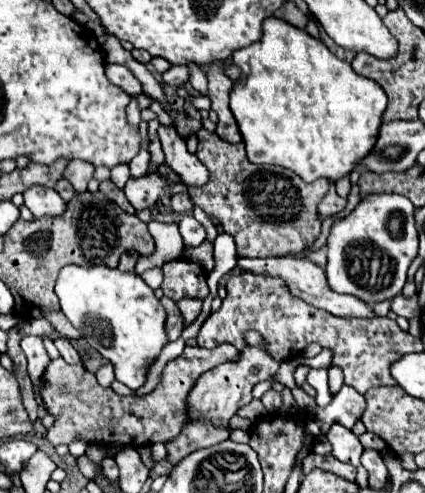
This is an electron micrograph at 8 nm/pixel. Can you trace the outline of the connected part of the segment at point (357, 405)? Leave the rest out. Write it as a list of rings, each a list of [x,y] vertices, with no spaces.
[[[342,385],[342,389],[336,393],[334,401],[328,407],[316,409],[312,413],[308,421],[308,433],[312,433],[312,439],[318,435],[324,435],[324,429],[328,429],[332,421],[340,421],[340,425],[352,429],[354,423],[362,417],[364,409],[366,409],[364,395],[360,395],[356,389],[348,385]]]

